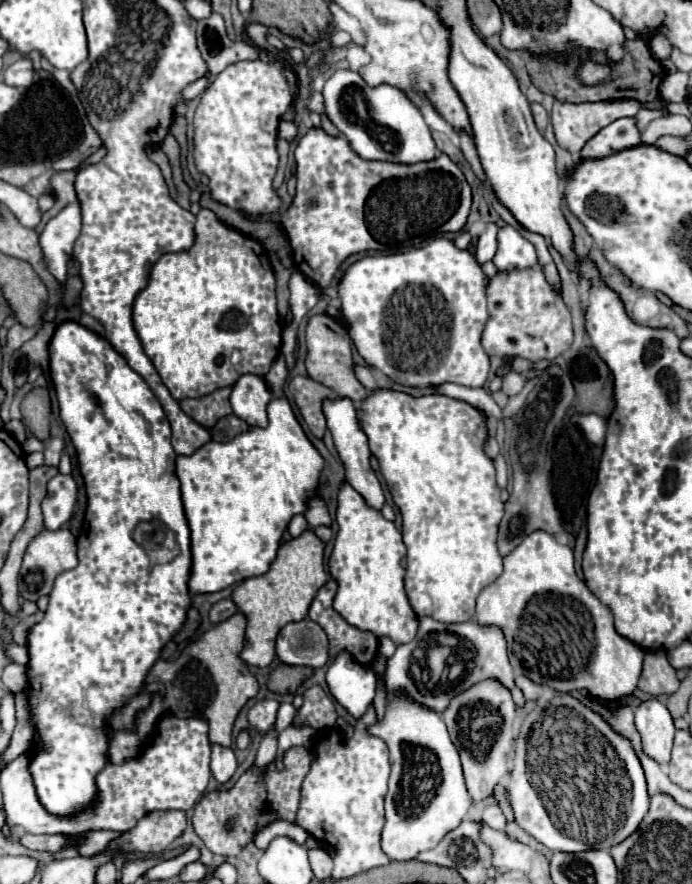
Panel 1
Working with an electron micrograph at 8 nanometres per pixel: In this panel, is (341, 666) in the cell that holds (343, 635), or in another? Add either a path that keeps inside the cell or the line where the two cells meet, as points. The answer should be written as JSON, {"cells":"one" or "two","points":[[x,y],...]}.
{"cells":"two","points":[[331,660],[335,659],[336,655],[340,654],[340,651],[347,651],[355,662],[372,669]]}

